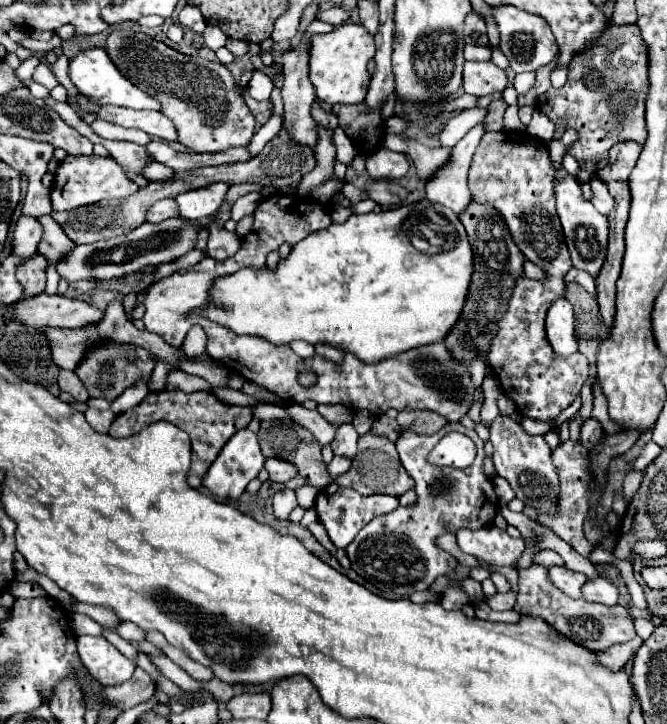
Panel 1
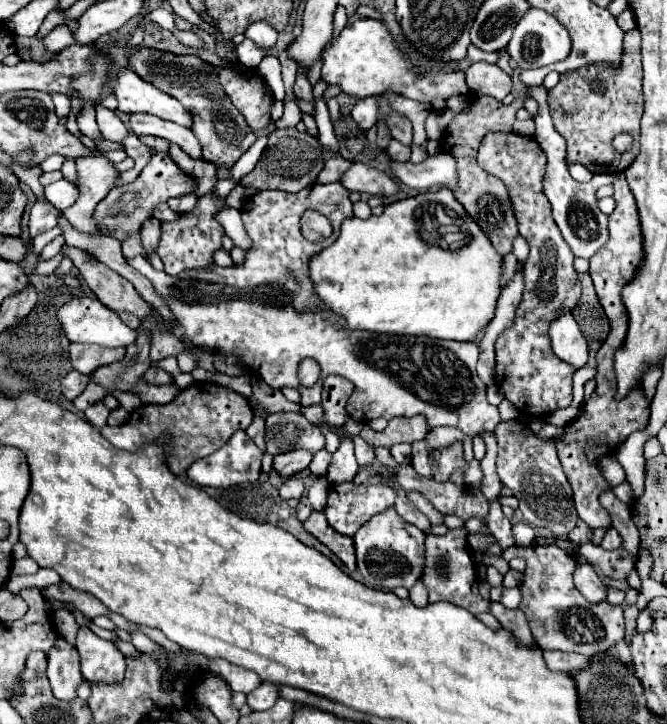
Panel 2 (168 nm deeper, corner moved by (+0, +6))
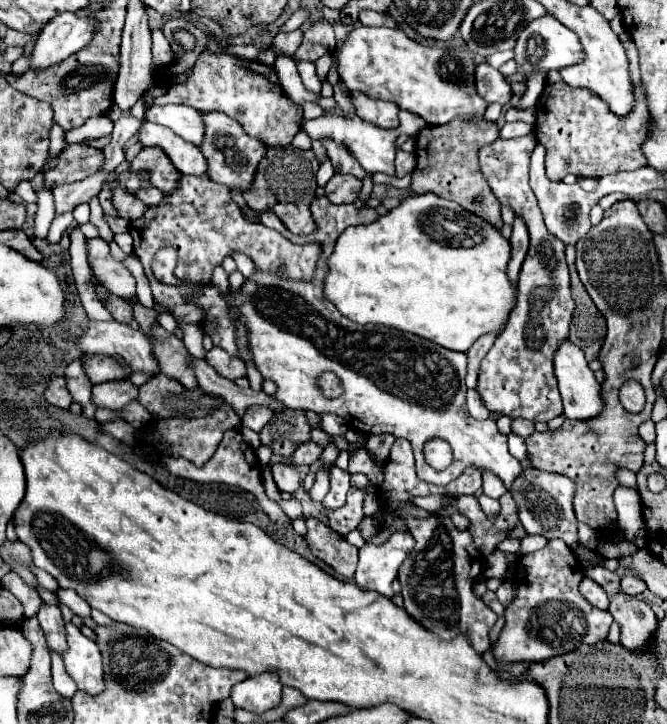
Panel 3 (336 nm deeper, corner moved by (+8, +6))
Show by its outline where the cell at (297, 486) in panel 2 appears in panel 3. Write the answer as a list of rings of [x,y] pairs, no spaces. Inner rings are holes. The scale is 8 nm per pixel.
[[[281,463],[281,465],[273,465],[273,479],[279,487],[279,491],[289,491],[295,493],[301,487],[301,477],[299,471],[295,467],[291,467],[289,463]]]

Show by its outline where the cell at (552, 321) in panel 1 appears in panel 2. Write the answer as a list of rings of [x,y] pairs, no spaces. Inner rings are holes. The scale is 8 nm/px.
[[[571,313],[559,315],[551,323],[549,333],[551,333],[551,347],[561,361],[573,365],[575,369],[581,369],[587,365],[589,347]]]

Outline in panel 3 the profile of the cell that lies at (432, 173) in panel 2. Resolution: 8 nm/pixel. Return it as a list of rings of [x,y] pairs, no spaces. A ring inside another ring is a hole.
[[[323,113],[321,117],[308,121],[302,118],[300,122],[311,139],[331,137],[335,143],[347,145],[347,149],[355,153],[357,161],[363,165],[367,173],[385,173],[385,175],[395,177],[393,159],[395,159],[395,139],[399,135],[397,129],[377,129],[377,125],[371,125],[359,117],[341,117],[341,115],[331,115],[331,113]]]

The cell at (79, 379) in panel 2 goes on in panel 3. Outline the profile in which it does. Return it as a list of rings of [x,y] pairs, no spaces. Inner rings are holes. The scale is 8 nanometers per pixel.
[[[55,377],[49,383],[49,387],[45,391],[45,397],[47,397],[47,401],[51,405],[61,407],[61,409],[69,409],[69,405],[73,403],[73,399],[71,399],[71,395],[67,391],[67,385],[65,385],[65,377]]]

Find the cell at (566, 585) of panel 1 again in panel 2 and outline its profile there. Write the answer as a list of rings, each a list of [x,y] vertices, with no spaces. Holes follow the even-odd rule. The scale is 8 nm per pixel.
[[[587,563],[577,567],[577,571],[575,571],[575,587],[579,589],[579,593],[589,603],[601,603],[607,597],[607,585],[601,581],[597,571]]]

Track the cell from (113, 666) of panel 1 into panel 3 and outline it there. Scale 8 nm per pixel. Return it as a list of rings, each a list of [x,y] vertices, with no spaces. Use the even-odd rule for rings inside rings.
[[[67,623],[65,627],[69,651],[63,655],[63,661],[69,677],[81,691],[87,691],[91,695],[101,693],[105,689],[105,673],[99,647],[87,639],[73,623]]]

